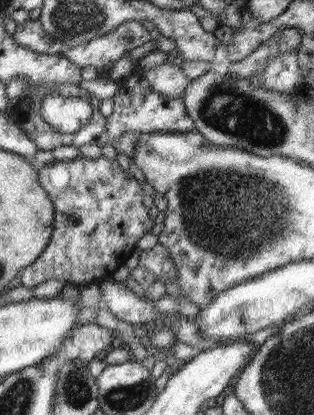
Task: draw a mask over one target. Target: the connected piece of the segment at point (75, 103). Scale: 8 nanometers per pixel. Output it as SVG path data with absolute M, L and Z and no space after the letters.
M50 93L41 100L40 110L46 125L61 136L70 136L80 131L92 116L90 101Z

